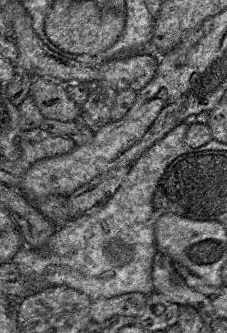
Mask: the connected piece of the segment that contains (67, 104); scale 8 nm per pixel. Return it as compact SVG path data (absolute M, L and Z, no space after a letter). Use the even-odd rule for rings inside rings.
M41 76L33 77L29 95L44 118L63 122L80 120L80 106L67 95L64 84Z

